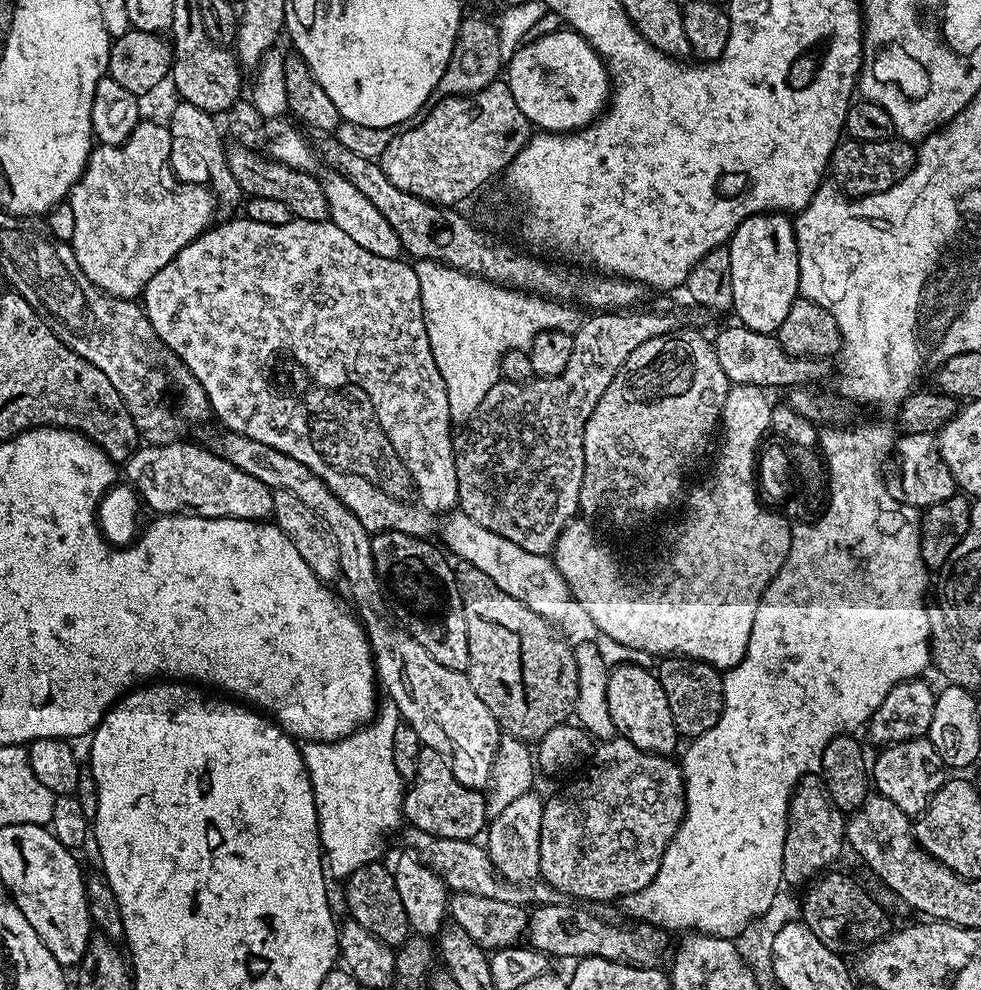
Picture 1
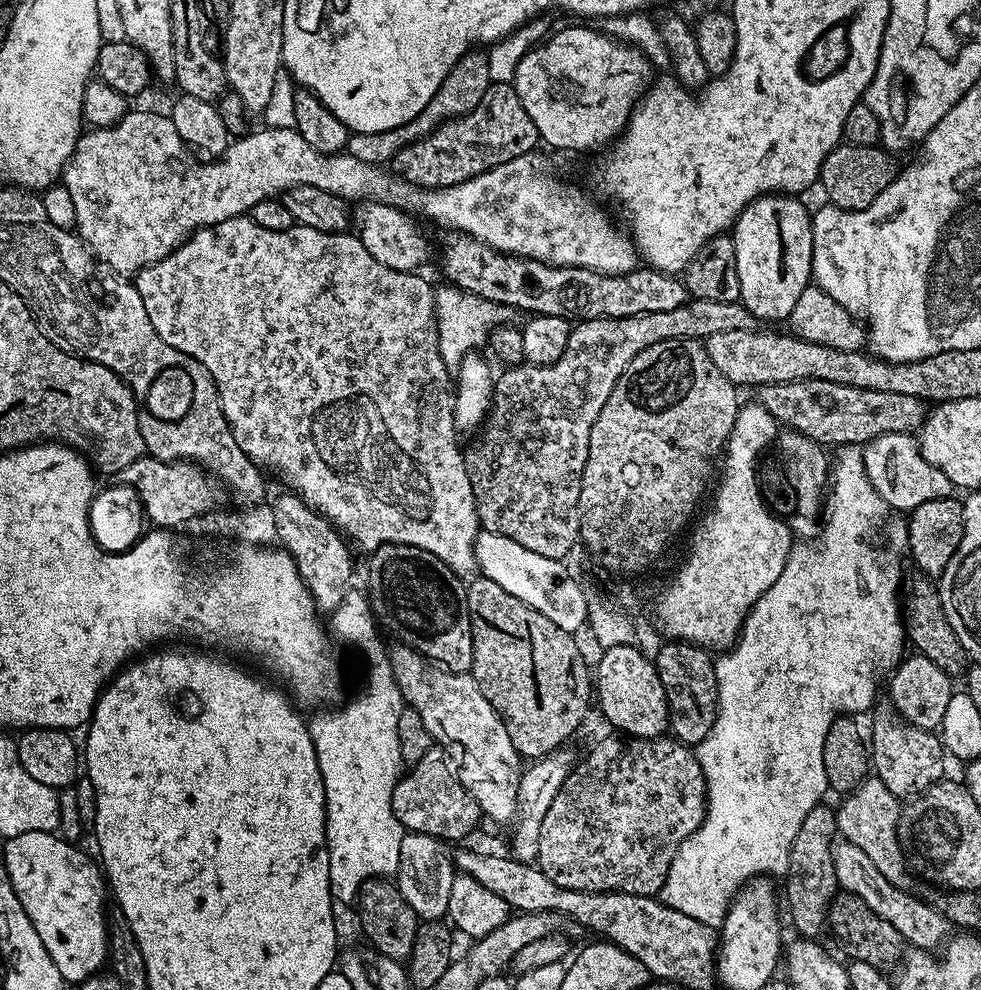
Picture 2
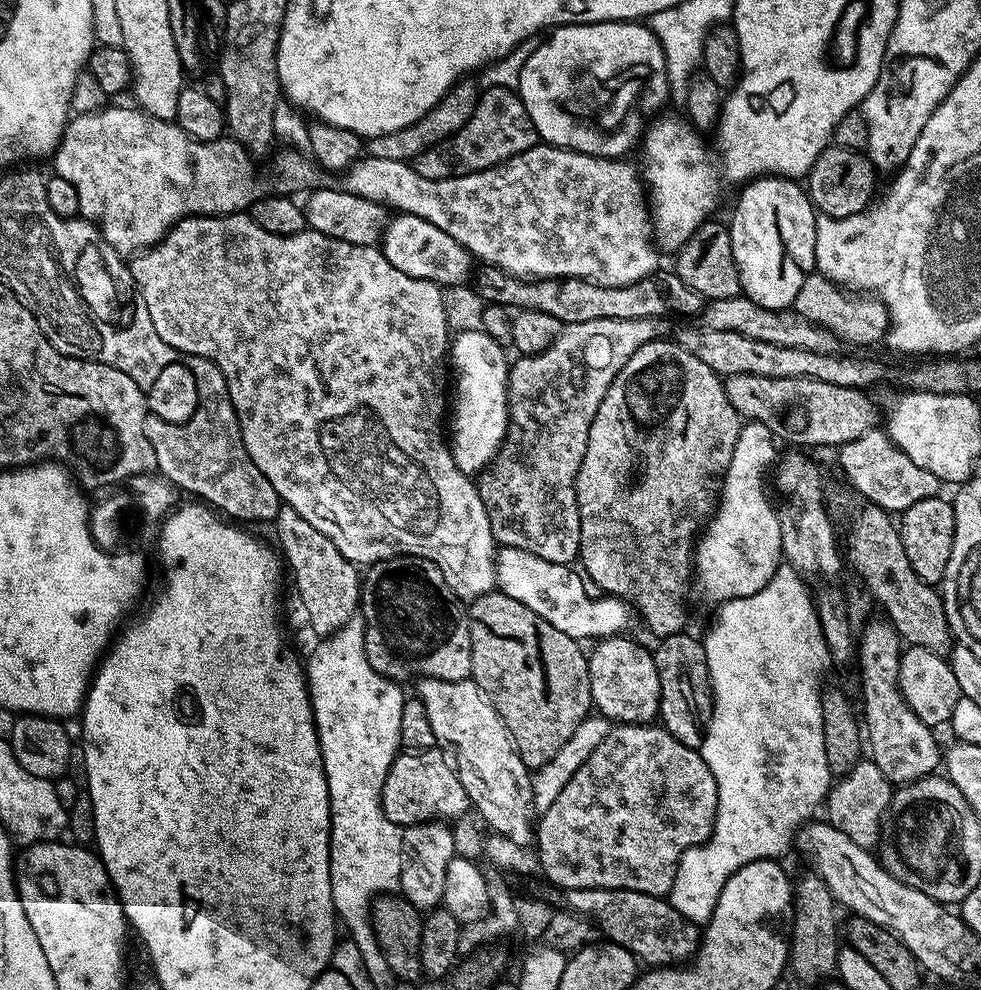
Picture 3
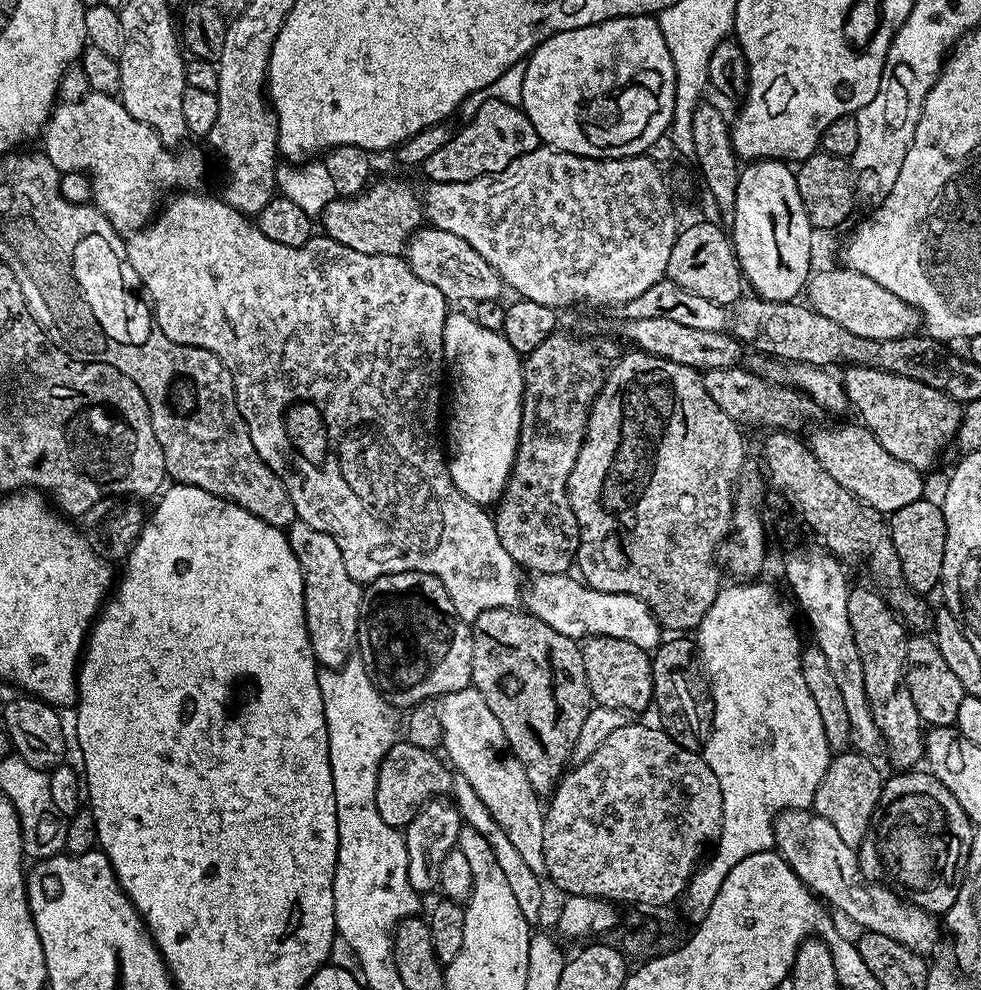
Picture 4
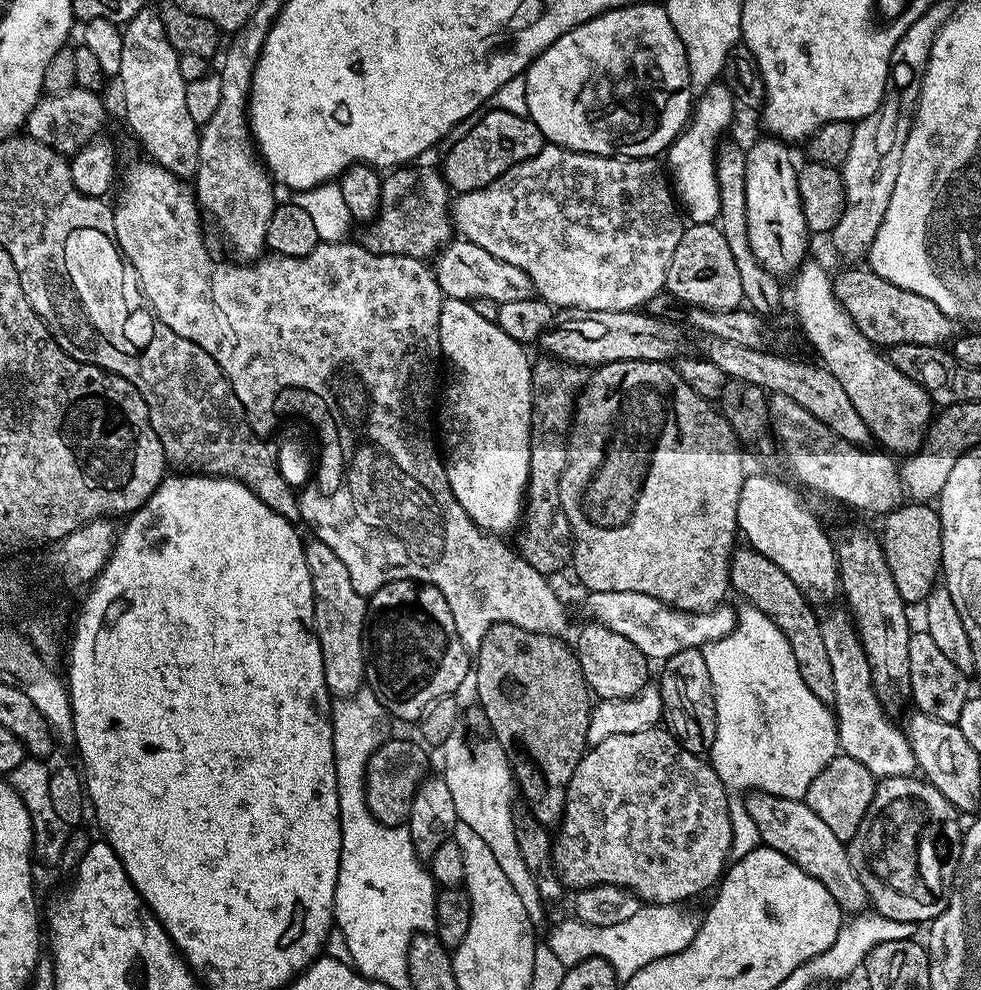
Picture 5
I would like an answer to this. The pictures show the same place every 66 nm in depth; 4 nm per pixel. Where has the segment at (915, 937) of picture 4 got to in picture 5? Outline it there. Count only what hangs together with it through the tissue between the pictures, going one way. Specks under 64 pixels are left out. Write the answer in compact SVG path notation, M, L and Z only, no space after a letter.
M751 791L746 796L746 807L750 818L754 818L754 824L758 826L761 845L778 850L778 854L786 854L786 858L802 866L806 874L818 878L818 882L822 882L822 886L834 894L843 913L858 914L869 907L866 890L850 866L845 841L834 838L830 826L826 826L826 822L822 822L822 818L818 818L818 814L814 814L808 804L803 800Z

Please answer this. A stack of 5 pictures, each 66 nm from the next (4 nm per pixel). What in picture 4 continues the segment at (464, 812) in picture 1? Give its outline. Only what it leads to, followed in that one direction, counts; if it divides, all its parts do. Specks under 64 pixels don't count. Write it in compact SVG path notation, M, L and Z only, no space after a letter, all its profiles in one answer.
M397 742L382 758L376 787L376 809L378 814L382 814L386 826L401 830L407 828L420 807L431 800L447 797L453 791L453 769L436 755L433 750L422 750L422 746Z

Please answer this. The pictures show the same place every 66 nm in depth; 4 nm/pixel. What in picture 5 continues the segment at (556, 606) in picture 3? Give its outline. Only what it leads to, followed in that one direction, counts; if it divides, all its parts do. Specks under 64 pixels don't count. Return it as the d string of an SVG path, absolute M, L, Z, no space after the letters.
M634 590L598 591L586 596L584 608L588 618L595 623L606 625L614 634L630 638L638 650L652 662L663 662L687 648L703 649L704 645L719 636L730 634L736 625L735 607L721 606L709 612L683 612L663 604L650 594L638 594Z

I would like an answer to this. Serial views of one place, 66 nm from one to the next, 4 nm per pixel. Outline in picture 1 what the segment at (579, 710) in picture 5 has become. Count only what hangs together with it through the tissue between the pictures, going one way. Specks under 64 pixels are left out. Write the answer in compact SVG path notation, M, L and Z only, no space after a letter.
M457 559L454 564L460 608L466 626L466 638L470 646L467 674L474 694L486 702L486 710L494 714L501 729L507 735L525 742L539 742L550 735L559 724L565 723L575 713L578 698L578 666L574 662L573 645L567 644L553 625L544 620L534 610L530 610L518 598L498 588L489 575L472 566L470 562Z

